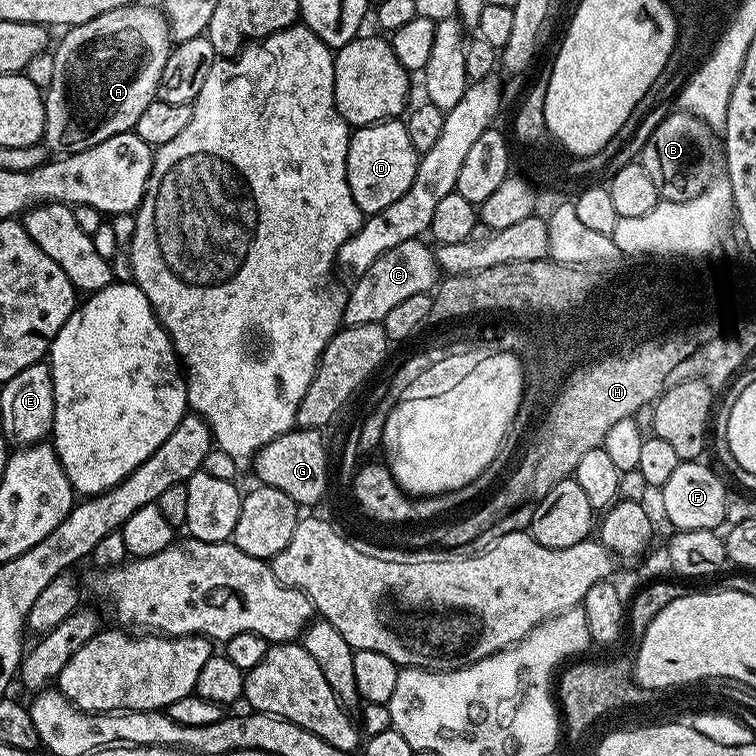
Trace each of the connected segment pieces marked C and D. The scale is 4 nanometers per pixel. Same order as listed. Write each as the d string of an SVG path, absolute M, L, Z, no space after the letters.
M417 238L410 242L398 242L394 250L386 250L366 271L359 273L355 278L356 285L352 293L347 293L344 302L343 323L351 326L354 324L379 324L384 321L386 314L413 294L431 293L437 287L442 273L436 265L436 253L431 247L424 245L423 239Z
M399 119L357 127L348 138L346 178L361 213L386 210L390 202L398 202L398 198L410 190L410 182L414 182L417 163L418 154L414 146L410 146L410 134L406 134L406 126Z

